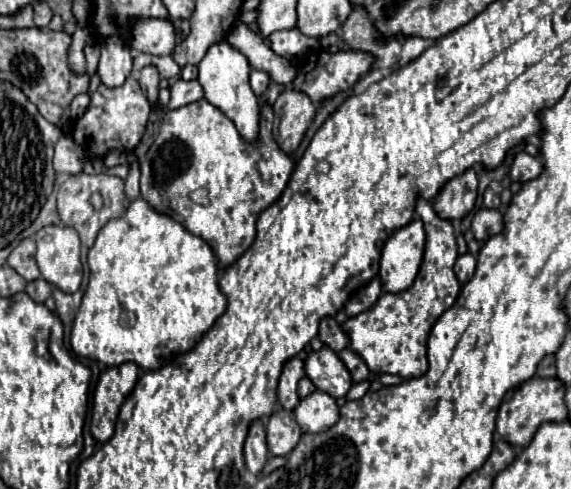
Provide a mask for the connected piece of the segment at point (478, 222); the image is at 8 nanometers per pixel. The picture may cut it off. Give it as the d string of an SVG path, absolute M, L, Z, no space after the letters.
M488 208L478 210L472 220L472 232L474 232L476 240L480 240L480 242L486 242L488 238L500 234L502 232L502 212L488 210Z

